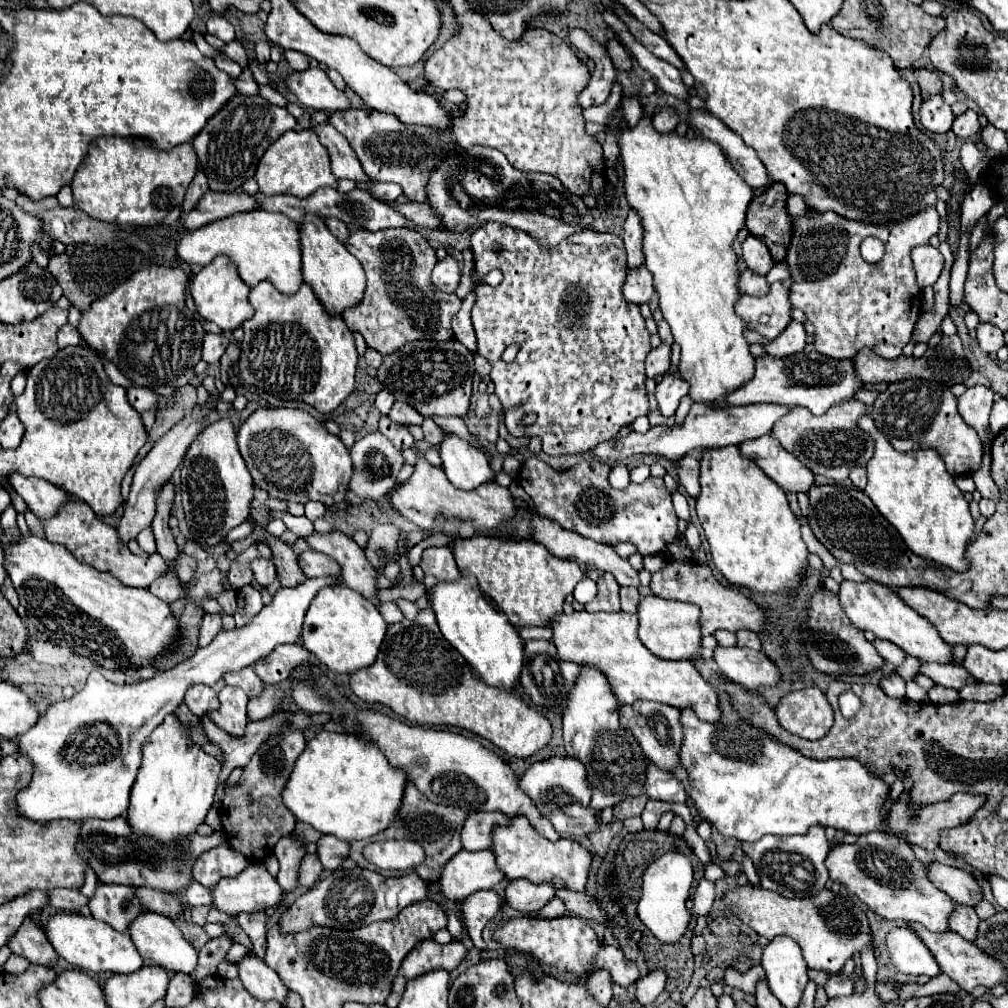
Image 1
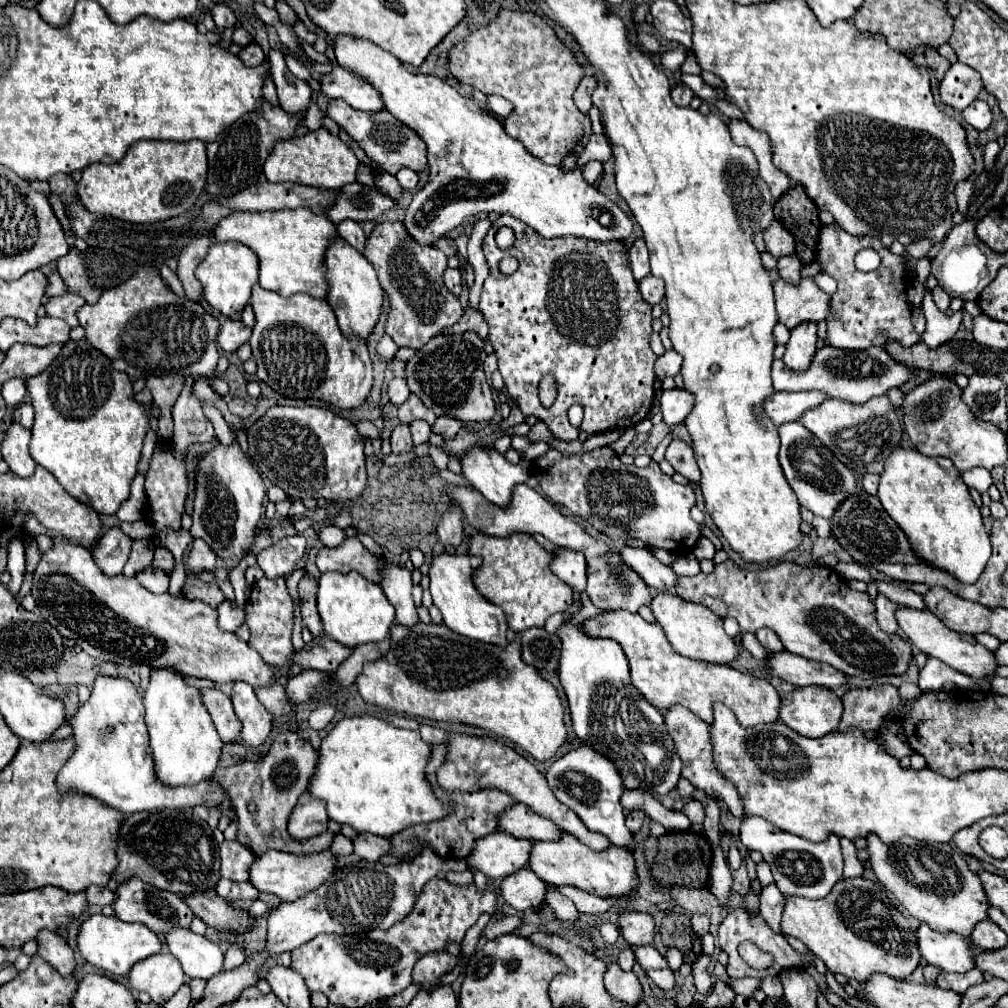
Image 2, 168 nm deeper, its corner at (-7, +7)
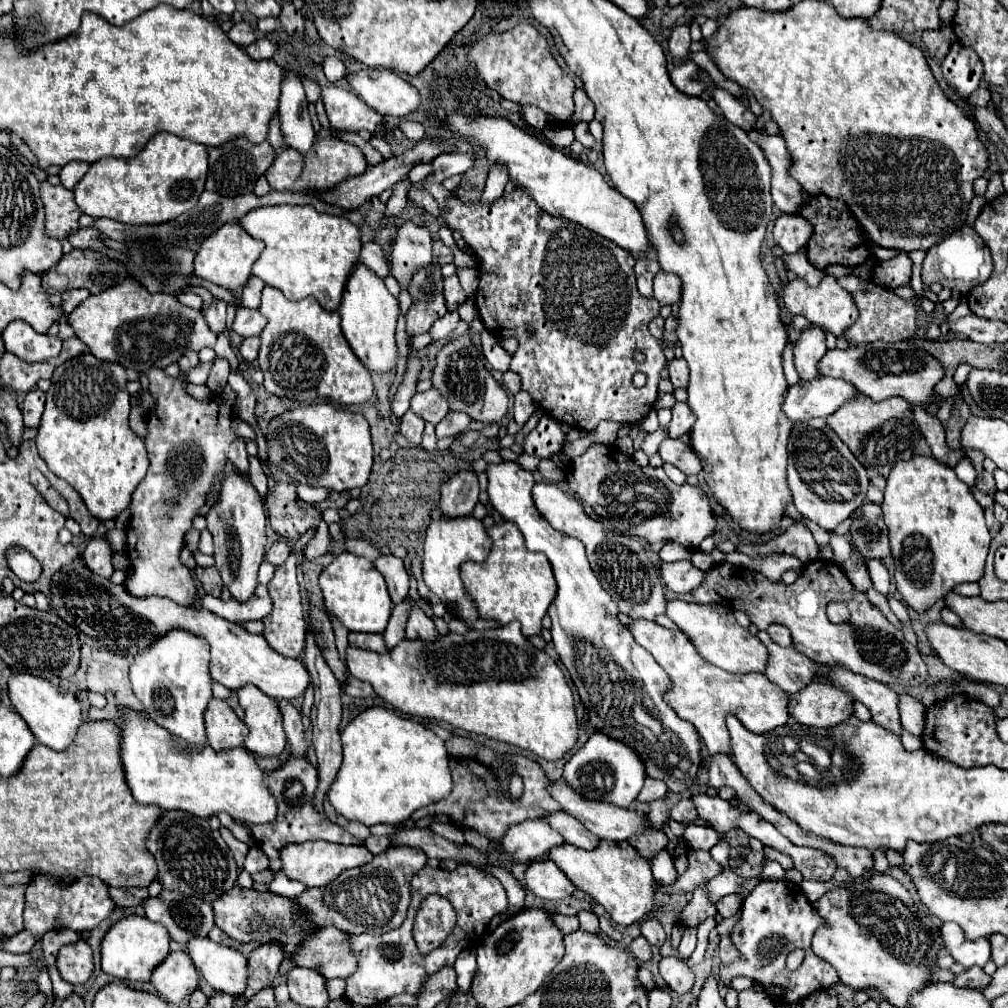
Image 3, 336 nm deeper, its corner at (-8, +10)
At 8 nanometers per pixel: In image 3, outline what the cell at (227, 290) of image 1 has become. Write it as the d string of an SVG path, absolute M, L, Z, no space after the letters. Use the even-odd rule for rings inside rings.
M228 223L220 227L216 233L212 233L200 247L200 251L194 257L194 273L196 277L210 281L222 289L228 289L230 293L236 293L246 285L246 281L252 275L252 265L260 257L264 245L258 239L252 239L244 229L240 229L236 223Z

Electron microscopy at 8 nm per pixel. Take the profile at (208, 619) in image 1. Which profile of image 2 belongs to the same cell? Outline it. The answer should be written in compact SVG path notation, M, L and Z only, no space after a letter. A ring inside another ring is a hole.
M225 600L216 608L218 613L218 626L221 630L235 632L245 622L245 610L239 608L233 600Z

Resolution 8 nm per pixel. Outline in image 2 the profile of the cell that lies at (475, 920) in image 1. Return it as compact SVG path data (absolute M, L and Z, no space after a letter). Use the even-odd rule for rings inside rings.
M523 868L501 882L499 896L515 910L527 910L541 906L547 888L547 882L543 882L531 868Z

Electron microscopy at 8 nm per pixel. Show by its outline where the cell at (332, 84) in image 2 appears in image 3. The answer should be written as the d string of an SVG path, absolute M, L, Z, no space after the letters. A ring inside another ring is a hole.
M360 69L346 79L348 87L380 115L408 115L420 105L418 91L390 69Z

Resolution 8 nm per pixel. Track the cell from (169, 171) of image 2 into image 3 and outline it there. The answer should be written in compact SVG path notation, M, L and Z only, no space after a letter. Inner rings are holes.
M156 133L146 147L132 159L114 159L106 157L90 165L88 173L82 177L82 181L74 187L76 203L82 209L82 213L92 215L92 217L110 217L122 223L132 223L132 225L156 225L170 221L184 211L190 211L198 197L204 191L208 175L208 151L202 143L194 143L188 139L180 139L172 133Z

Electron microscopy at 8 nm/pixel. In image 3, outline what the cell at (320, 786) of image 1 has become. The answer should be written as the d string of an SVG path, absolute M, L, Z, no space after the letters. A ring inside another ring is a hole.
M370 707L356 715L342 731L342 747L344 747L344 761L332 783L328 793L330 805L350 821L360 821L366 827L386 823L386 825L400 825L404 823L416 809L428 807L446 799L452 793L452 777L448 767L448 753L444 741L428 731L422 723L414 719L404 719L390 709L384 707Z

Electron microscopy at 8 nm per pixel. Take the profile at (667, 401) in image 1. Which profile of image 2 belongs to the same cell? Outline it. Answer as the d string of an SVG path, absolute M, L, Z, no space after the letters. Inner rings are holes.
M679 388L663 390L659 402L661 402L661 412L663 412L665 424L675 426L675 424L683 424L683 420L691 412L693 394L687 390L679 390Z

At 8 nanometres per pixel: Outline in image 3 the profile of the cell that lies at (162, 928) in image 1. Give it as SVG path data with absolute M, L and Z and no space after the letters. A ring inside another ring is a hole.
M192 937L188 955L210 987L230 995L242 995L246 989L246 957L236 949L208 937Z

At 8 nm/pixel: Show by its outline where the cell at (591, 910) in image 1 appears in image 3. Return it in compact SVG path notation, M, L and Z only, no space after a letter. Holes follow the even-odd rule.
M650 917L650 919L646 919L646 921L640 923L640 935L642 935L650 945L656 945L656 947L660 947L660 945L664 943L664 939L666 939L666 933L664 933L664 929L662 929L662 925L658 923L656 917Z

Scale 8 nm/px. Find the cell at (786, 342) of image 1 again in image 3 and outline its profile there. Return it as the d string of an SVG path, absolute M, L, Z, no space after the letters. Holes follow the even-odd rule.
M808 327L800 333L800 339L794 343L794 365L802 379L814 379L818 377L816 365L824 357L826 343L824 343L824 331L818 327Z

